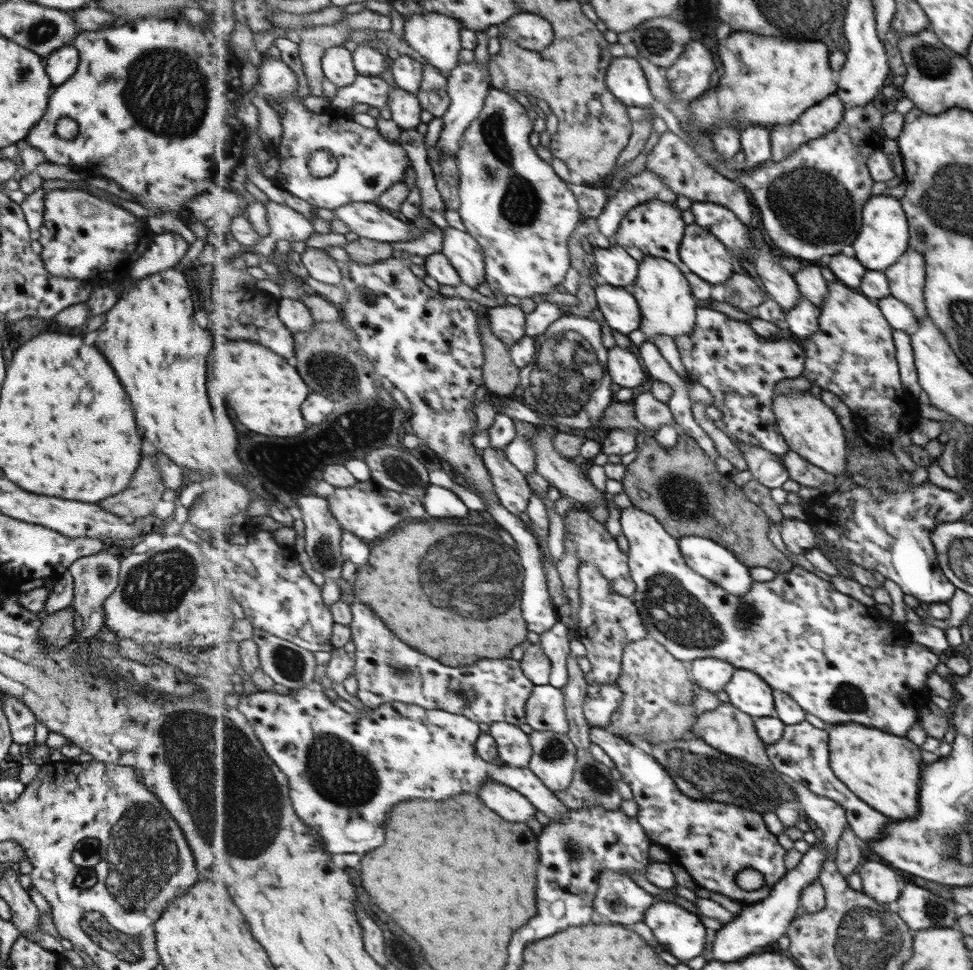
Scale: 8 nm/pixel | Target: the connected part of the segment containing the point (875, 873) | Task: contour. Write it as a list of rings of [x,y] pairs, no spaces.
[[[865,862],[858,873],[863,879],[863,892],[873,896],[881,904],[891,904],[897,900],[901,886],[893,870],[879,862]]]

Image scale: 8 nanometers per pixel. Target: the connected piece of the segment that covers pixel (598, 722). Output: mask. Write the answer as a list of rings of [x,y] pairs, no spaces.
[[[591,684],[584,700],[584,715],[587,722],[594,726],[608,727],[614,714],[620,709],[624,692],[615,684],[602,688]]]

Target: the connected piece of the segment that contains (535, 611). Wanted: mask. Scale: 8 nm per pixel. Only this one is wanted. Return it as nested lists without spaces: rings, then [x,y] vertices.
[[[391,257],[390,259],[384,260],[375,264],[361,264],[360,262],[350,260],[349,261],[339,261],[340,267],[342,269],[342,283],[345,286],[346,290],[346,301],[339,306],[343,311],[342,319],[347,322],[349,327],[358,334],[359,342],[361,342],[361,348],[367,353],[367,356],[371,359],[371,362],[375,363],[377,372],[381,374],[381,377],[386,377],[396,388],[402,391],[406,398],[410,401],[410,412],[407,415],[408,419],[411,421],[413,433],[418,438],[421,438],[424,441],[424,446],[428,447],[430,450],[434,451],[434,454],[437,455],[442,462],[447,462],[455,468],[455,472],[459,472],[461,475],[465,476],[467,482],[470,485],[473,485],[479,493],[479,497],[483,498],[485,505],[487,505],[487,512],[493,516],[494,520],[499,526],[501,526],[505,531],[507,531],[517,545],[517,551],[520,553],[520,558],[522,559],[523,566],[526,571],[526,577],[524,578],[524,589],[523,591],[523,602],[522,602],[522,612],[523,617],[526,618],[528,624],[528,629],[531,632],[535,632],[538,635],[542,635],[544,632],[551,630],[555,624],[559,622],[557,605],[552,599],[550,589],[549,589],[549,580],[547,569],[544,563],[544,558],[546,558],[546,550],[539,544],[537,536],[531,532],[528,524],[523,522],[518,515],[511,514],[499,500],[497,492],[495,492],[494,482],[492,481],[490,470],[487,469],[487,465],[484,464],[484,458],[473,447],[473,442],[471,442],[472,432],[474,432],[475,427],[478,423],[478,416],[476,415],[476,409],[473,406],[473,400],[475,400],[475,392],[479,390],[479,386],[486,384],[484,381],[484,364],[486,363],[485,348],[482,341],[481,333],[481,321],[478,320],[478,315],[473,308],[470,307],[470,301],[465,300],[460,297],[448,297],[440,294],[439,291],[431,290],[421,278],[417,278],[409,266],[409,259],[402,259]]]

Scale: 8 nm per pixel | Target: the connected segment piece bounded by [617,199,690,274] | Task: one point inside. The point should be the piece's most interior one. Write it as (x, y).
(657, 228)

